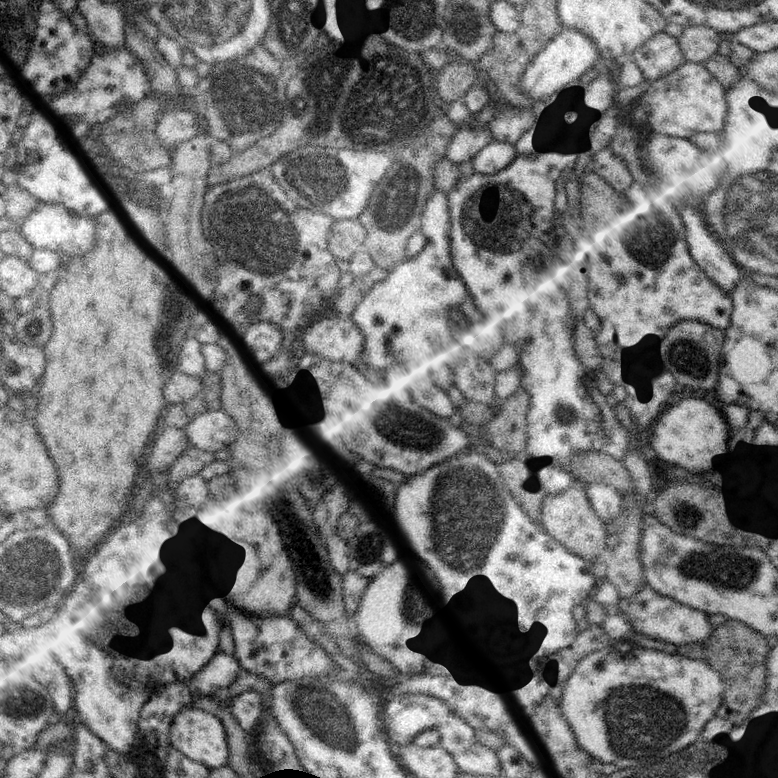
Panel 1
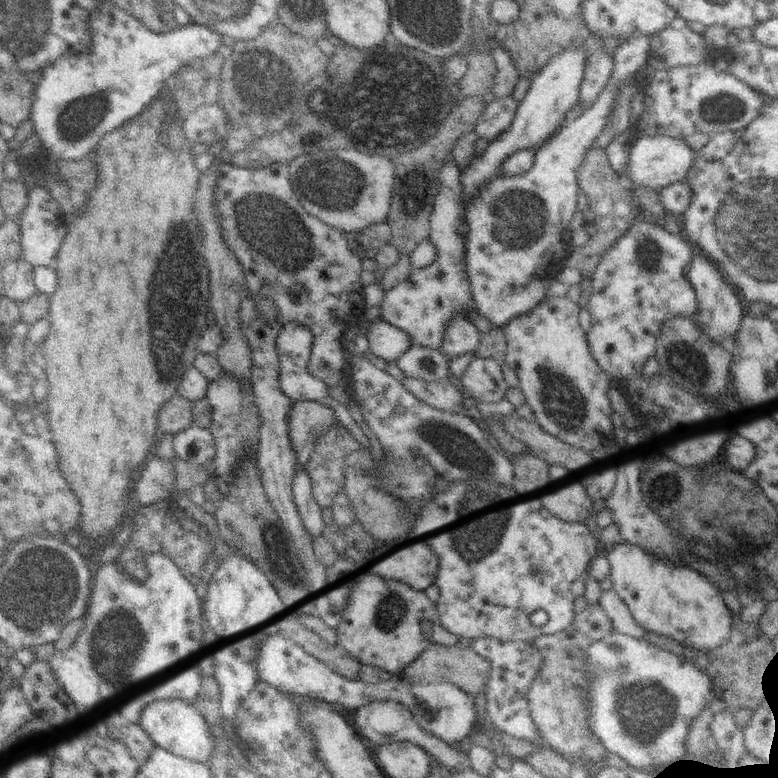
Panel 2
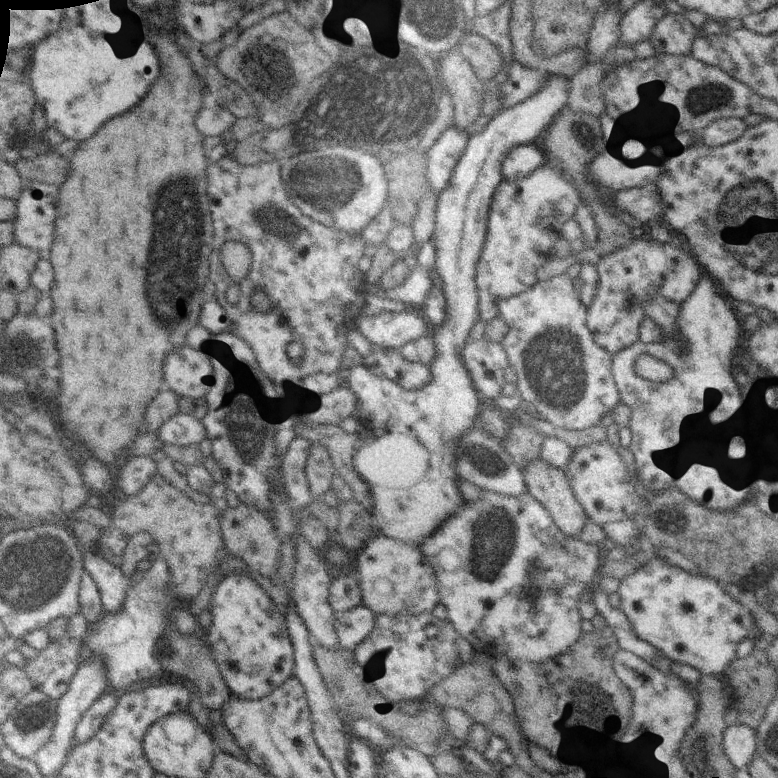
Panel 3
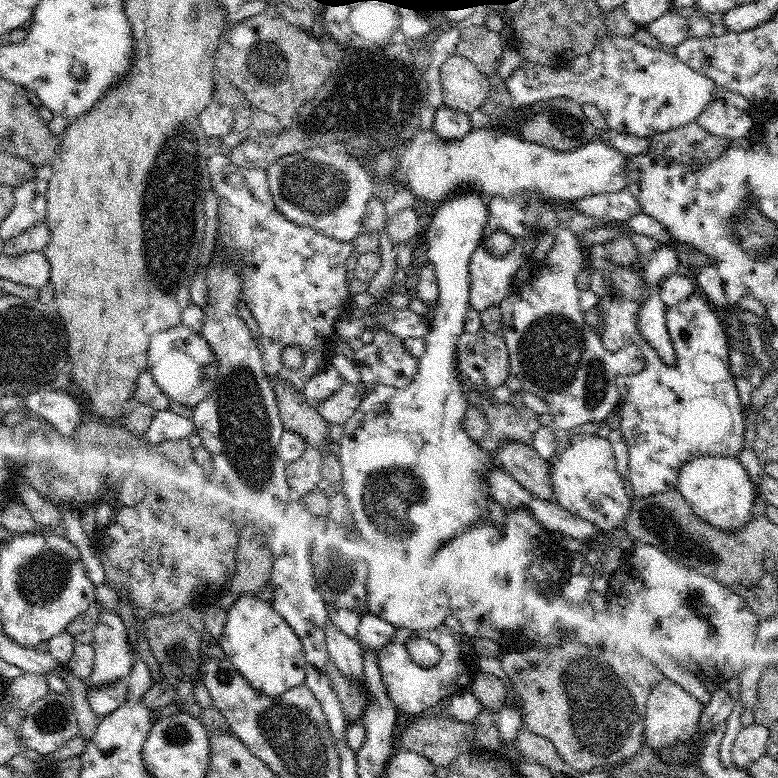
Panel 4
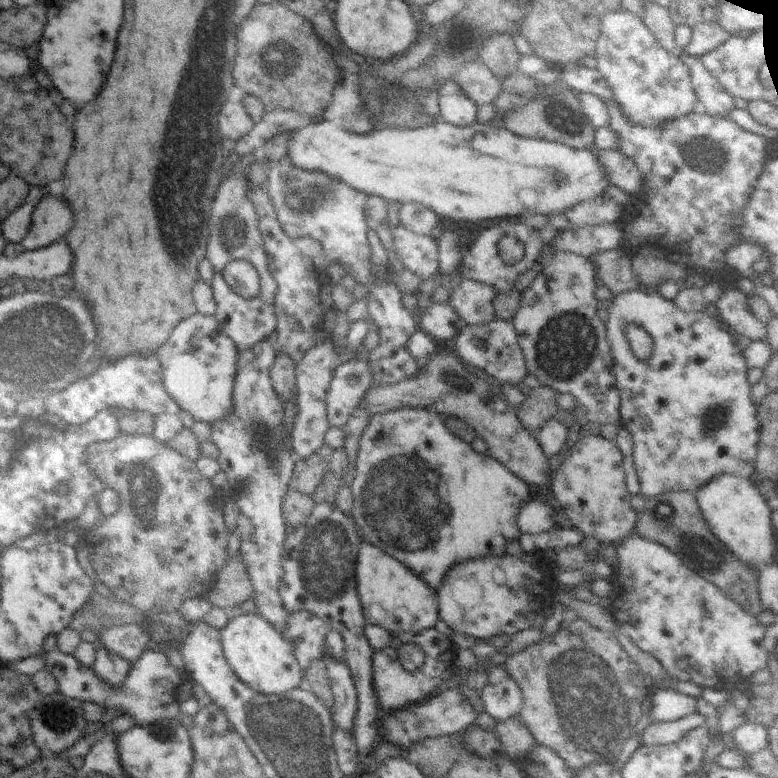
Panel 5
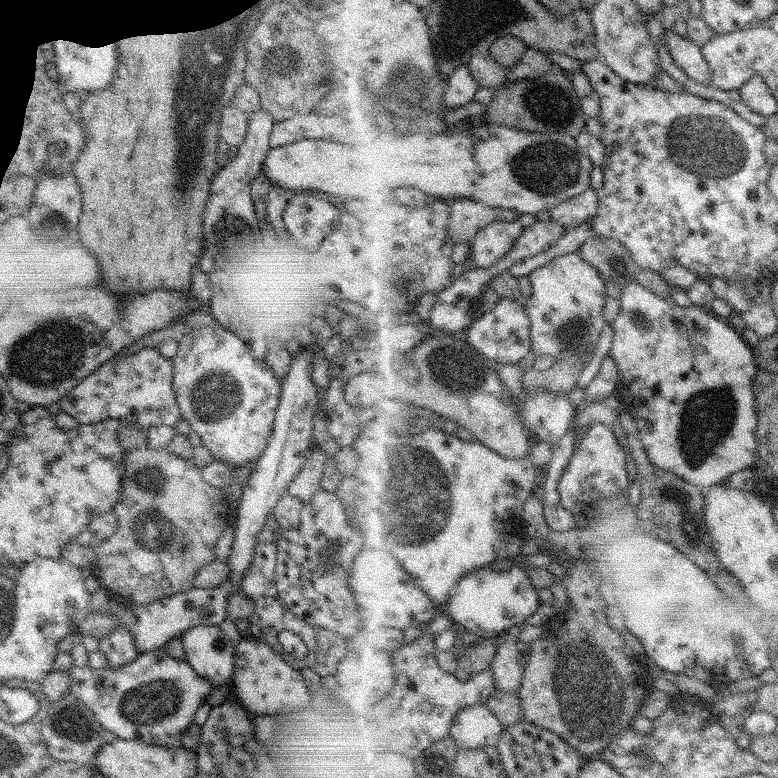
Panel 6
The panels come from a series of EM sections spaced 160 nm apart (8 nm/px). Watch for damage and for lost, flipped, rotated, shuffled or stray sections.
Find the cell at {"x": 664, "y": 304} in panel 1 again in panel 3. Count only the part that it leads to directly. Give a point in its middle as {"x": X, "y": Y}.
{"x": 627, "y": 277}

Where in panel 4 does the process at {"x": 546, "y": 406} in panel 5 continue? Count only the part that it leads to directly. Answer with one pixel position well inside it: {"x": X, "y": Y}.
{"x": 514, "y": 424}

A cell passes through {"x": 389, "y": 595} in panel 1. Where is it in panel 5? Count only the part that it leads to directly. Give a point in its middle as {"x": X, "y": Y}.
{"x": 396, "y": 688}

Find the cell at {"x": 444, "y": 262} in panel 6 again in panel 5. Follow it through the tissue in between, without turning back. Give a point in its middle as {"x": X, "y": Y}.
{"x": 418, "y": 254}

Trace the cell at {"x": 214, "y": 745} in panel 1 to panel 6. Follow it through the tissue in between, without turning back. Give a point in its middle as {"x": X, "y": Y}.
{"x": 138, "y": 773}

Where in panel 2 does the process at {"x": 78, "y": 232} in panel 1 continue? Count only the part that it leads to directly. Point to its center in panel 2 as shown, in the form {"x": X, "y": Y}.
{"x": 42, "y": 226}

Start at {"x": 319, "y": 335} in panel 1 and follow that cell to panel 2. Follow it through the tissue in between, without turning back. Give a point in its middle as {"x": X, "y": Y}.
{"x": 389, "y": 343}

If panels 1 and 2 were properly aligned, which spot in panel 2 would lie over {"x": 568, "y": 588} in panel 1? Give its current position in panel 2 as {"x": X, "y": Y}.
{"x": 567, "y": 565}

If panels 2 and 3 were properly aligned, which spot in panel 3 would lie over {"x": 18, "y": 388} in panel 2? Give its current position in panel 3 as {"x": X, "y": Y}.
{"x": 14, "y": 378}

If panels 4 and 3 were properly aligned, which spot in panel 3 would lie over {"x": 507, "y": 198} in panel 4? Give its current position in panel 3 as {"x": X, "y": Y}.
{"x": 515, "y": 200}

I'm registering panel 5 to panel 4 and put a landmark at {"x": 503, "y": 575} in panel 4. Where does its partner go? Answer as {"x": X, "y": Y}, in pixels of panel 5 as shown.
{"x": 512, "y": 574}

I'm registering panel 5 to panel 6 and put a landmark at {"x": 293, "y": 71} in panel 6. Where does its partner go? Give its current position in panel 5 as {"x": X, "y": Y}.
{"x": 292, "y": 62}

